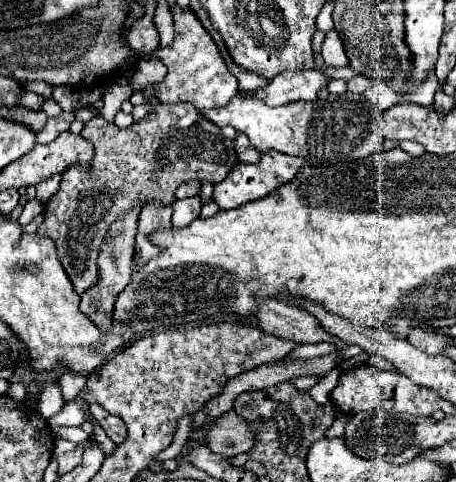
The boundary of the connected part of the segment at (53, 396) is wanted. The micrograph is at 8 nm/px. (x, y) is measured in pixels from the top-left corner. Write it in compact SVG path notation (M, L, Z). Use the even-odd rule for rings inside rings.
M46 381L42 391L40 391L40 401L38 401L38 411L50 419L52 415L56 415L64 405L64 397L60 391L58 381Z

